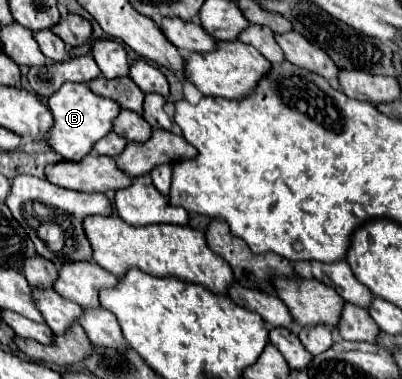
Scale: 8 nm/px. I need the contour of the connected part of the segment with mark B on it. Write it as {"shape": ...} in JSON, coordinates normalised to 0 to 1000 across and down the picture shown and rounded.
{"shape":[[[159,216],[144,232],[144,243],[134,243],[119,259],[119,285],[134,306],[134,332],[114,354],[114,375],[129,391],[129,401],[149,406],[159,422],[174,427],[204,422],[224,401],[234,375],[244,375],[279,343],[279,322],[299,296],[299,280],[284,264],[239,253],[234,243],[224,243],[214,222],[199,216]]]}

